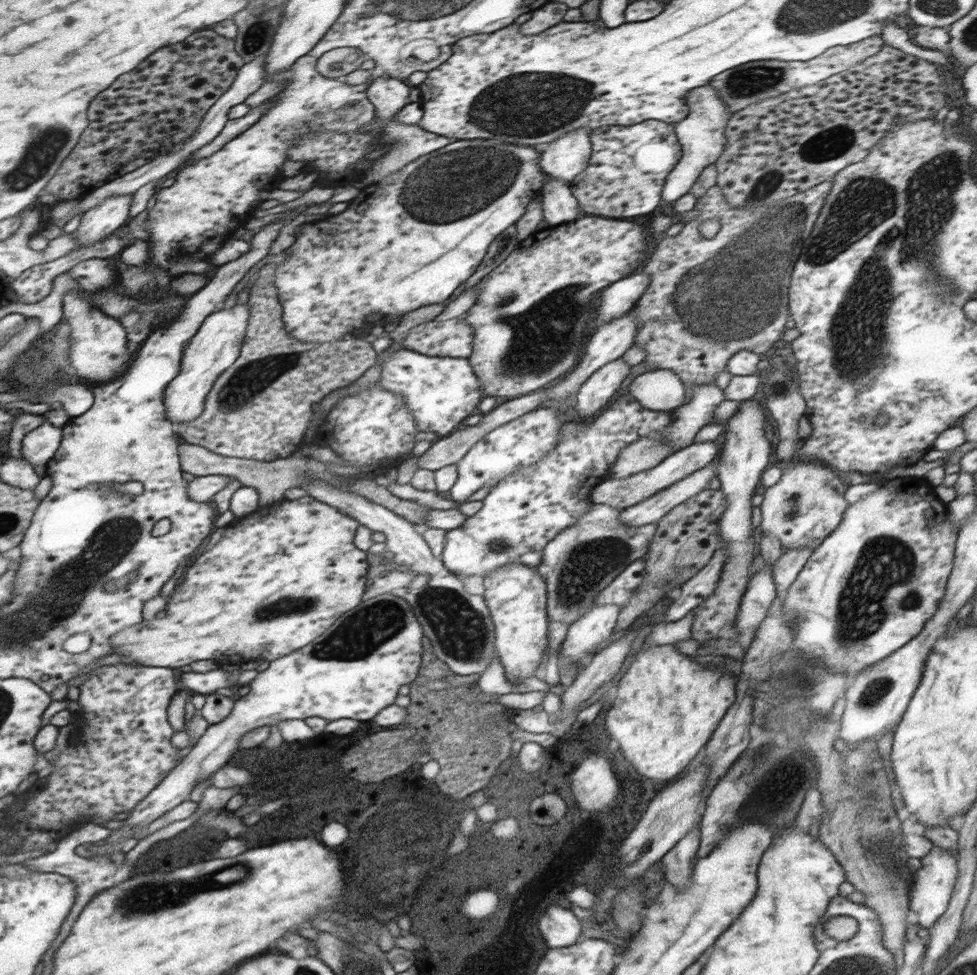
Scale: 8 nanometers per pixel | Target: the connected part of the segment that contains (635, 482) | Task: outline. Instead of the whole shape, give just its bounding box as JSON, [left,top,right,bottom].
[591,441,719,511]

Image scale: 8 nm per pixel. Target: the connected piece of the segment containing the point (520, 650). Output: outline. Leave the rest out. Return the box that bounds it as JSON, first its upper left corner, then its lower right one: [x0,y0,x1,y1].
[483,562,549,692]

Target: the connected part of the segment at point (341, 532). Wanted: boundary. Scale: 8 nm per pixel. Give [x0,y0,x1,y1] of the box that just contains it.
[148,497,369,668]

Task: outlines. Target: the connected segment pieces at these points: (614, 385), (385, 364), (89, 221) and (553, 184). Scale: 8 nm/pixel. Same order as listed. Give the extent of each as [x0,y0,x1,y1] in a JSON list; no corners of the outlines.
[[574,357,631,419],[378,348,485,439],[71,194,132,247],[540,175,583,226]]

